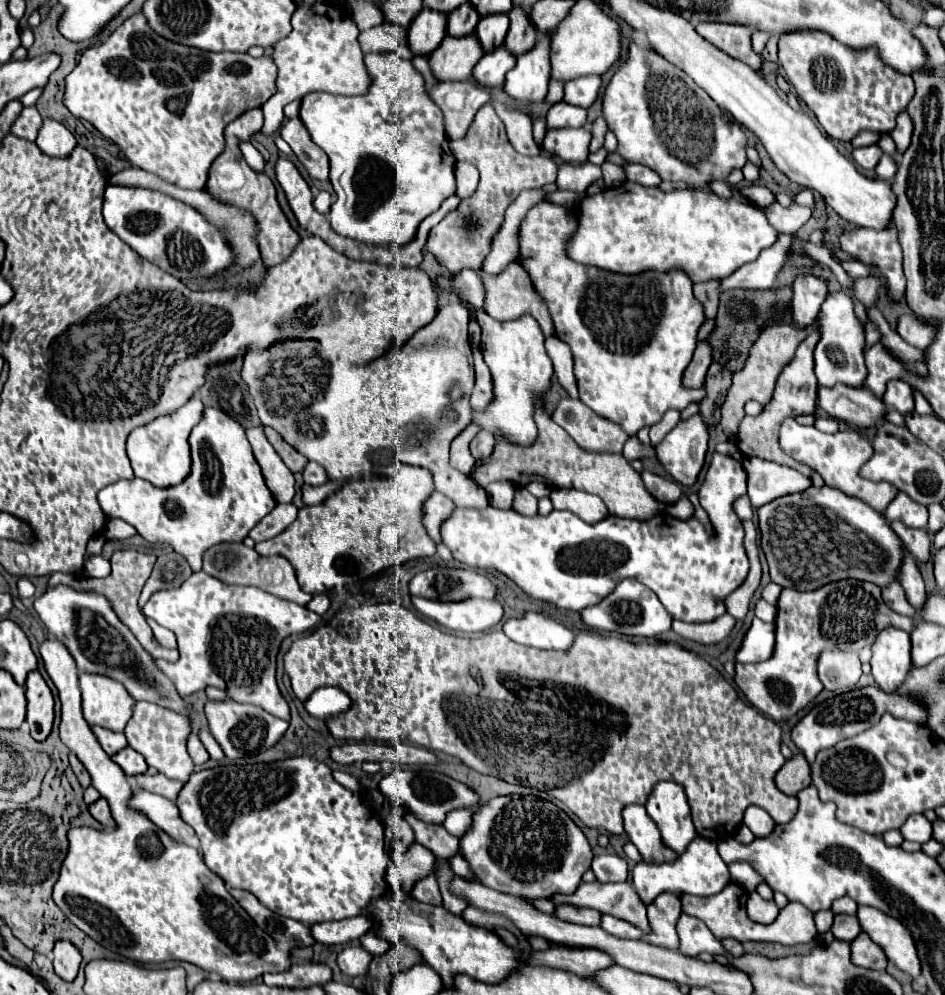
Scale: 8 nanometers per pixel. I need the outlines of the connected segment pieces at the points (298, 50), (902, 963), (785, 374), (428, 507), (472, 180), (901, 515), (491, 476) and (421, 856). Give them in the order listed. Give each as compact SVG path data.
M330 3L300 7L292 15L292 31L284 41L272 45L270 57L278 67L278 93L264 103L264 135L274 135L284 123L284 107L294 99L302 99L312 91L328 91L340 95L362 95L368 91L370 77L364 69L362 51L358 45L358 29L350 17L336 11Z
M858 907L856 913L860 927L884 949L888 961L892 961L900 971L908 973L912 979L920 975L920 959L910 931L894 917L884 915L874 907Z
M810 331L808 337L798 345L792 361L782 369L776 387L774 387L774 395L770 399L770 403L764 407L764 411L756 417L744 417L744 421L740 423L738 429L738 449L744 457L760 457L766 461L774 461L778 465L790 465L790 469L796 469L800 473L804 473L806 477L812 475L812 469L804 463L794 461L792 457L788 457L780 445L778 445L778 429L784 417L796 417L802 413L814 413L816 409L816 377L814 377L814 359L812 359L812 351L814 345L818 343L818 331Z
M434 491L432 497L424 501L420 519L422 519L426 533L432 537L432 541L440 543L440 525L452 513L452 509L454 509L454 503L440 491Z
M456 163L456 195L460 199L470 197L476 191L479 182L479 171L472 163Z
M898 493L896 499L886 509L888 521L902 521L906 527L924 529L928 523L928 509L916 501L912 501L906 493Z
M544 409L536 413L536 425L538 425L538 439L534 445L520 447L520 445L510 445L506 441L498 441L498 445L494 447L494 453L474 467L473 480L483 488L488 483L500 481L500 479L506 479L514 483L516 487L524 487L530 481L528 475L538 475L542 477L542 481L546 481L552 487L578 489L578 491L588 491L592 495L598 495L606 503L610 515L616 515L616 517L644 521L664 511L666 505L656 501L646 491L640 479L640 473L636 473L622 455L588 453L580 449L576 441L546 415Z
M412 843L404 855L404 861L390 865L390 869L386 871L385 882L390 890L392 885L400 884L404 892L410 893L418 879L430 875L432 865L434 865L434 853L420 843Z

